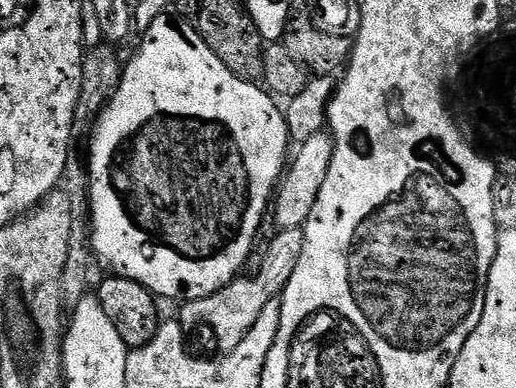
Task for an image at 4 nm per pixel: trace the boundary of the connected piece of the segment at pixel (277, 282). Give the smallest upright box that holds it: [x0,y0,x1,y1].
[182,230,305,346]

